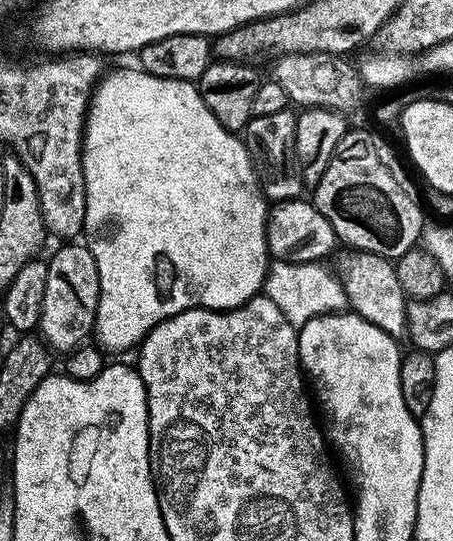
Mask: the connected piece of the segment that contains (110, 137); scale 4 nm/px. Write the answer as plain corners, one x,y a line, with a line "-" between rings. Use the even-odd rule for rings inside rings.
140,68
113,70
110,74
108,71
98,82
97,89
89,100
89,112
85,116
85,132
81,143
81,163
87,200
83,238
91,256
95,256
95,264
99,268
101,295
97,305
95,338
98,338
96,341
106,351
123,349
125,334
130,334
134,340
140,340
150,330
154,330
164,318
170,318
184,310
194,310
197,306
205,310
237,310
262,293
271,265
269,241
265,231
271,206
266,199
254,155
250,147
245,147
239,138
212,115
210,108
203,102
198,87
192,82
151,76

